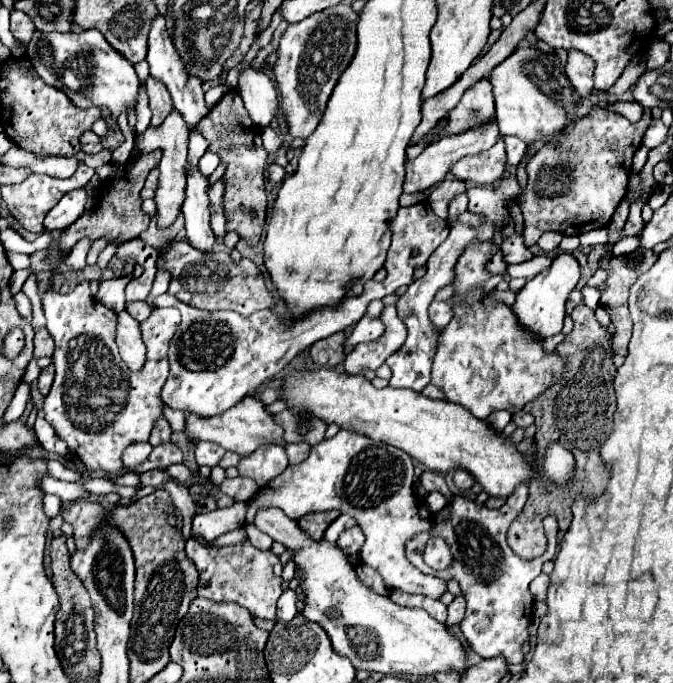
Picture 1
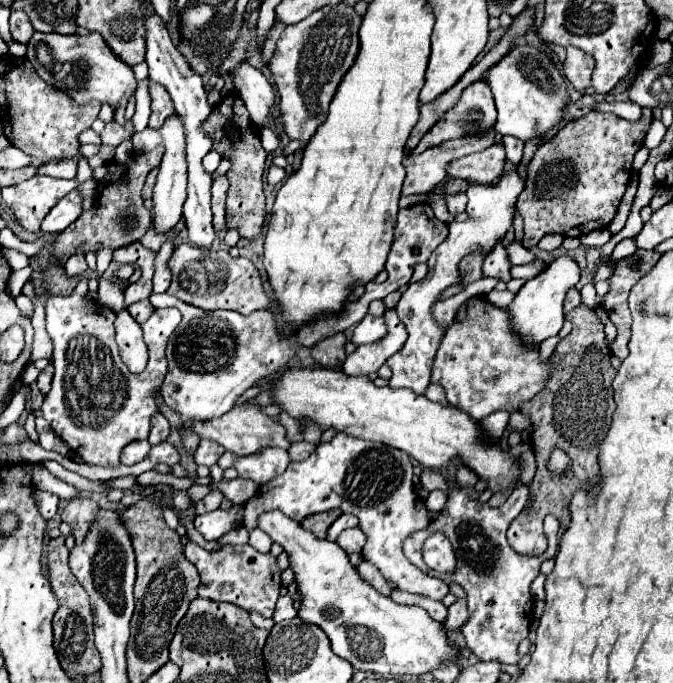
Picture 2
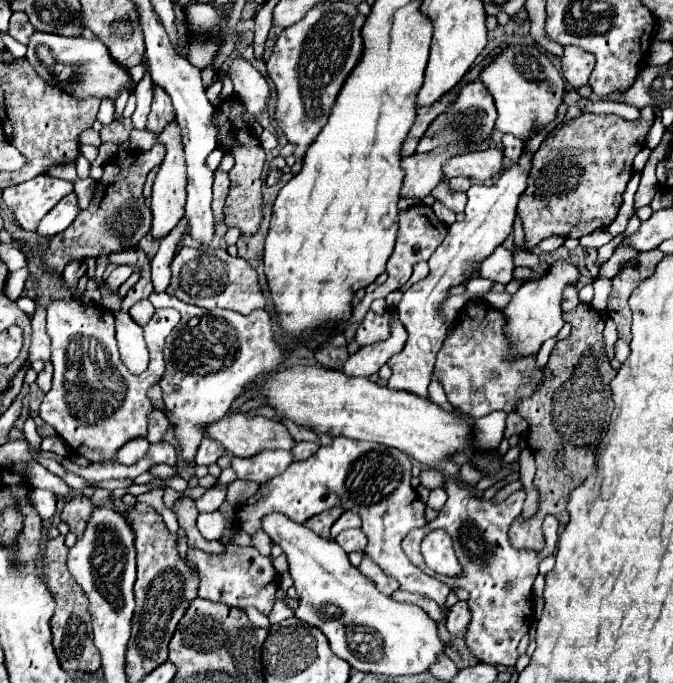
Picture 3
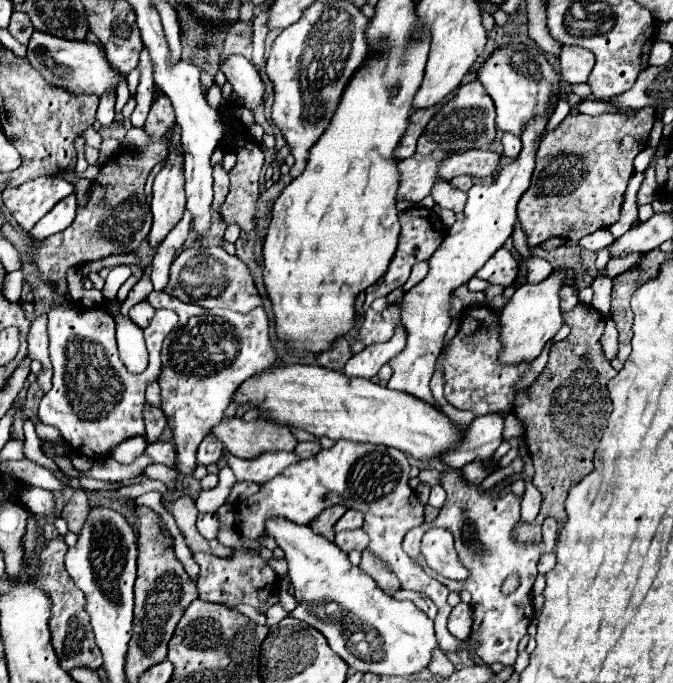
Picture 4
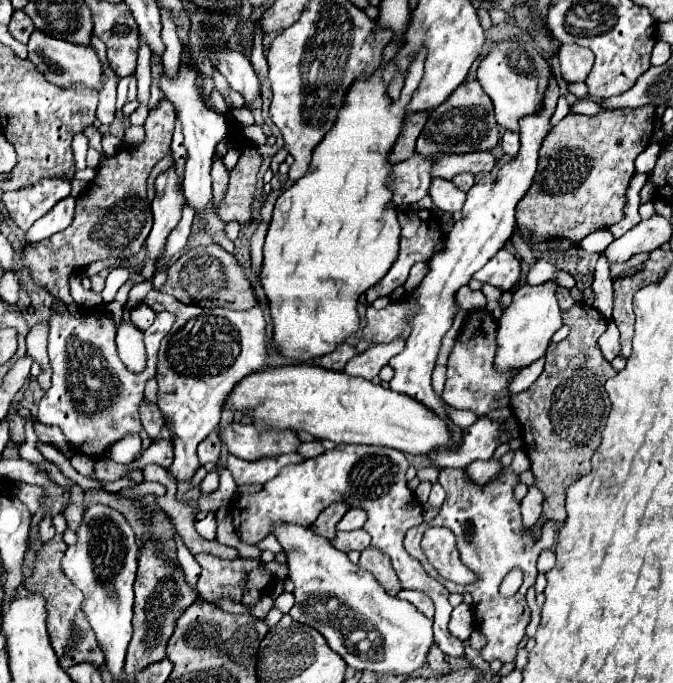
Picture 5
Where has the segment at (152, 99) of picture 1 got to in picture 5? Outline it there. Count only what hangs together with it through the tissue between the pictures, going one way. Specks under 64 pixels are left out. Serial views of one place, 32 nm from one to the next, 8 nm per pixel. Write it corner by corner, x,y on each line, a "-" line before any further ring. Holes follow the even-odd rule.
166,98
160,100
160,104
154,110
150,110
144,122
146,144
140,144
136,148
122,148
116,156
102,156
98,174
92,180
88,194
84,194
76,204
76,214
72,224
60,234
36,242
26,250
24,264
30,268
34,280
40,286
48,288
48,292
58,300
62,300
66,306
70,306
70,292
68,292
70,272
82,270
88,264
110,256
132,258
142,248
152,228
150,202
146,198
146,180
154,164
170,154
174,122
176,114
172,102
-
114,186
120,186
120,190
114,190
-
138,234
140,240
136,240

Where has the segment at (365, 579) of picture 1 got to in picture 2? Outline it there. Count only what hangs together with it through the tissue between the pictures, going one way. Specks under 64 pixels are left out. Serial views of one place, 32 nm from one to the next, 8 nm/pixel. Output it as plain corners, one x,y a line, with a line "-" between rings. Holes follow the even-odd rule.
362,562
362,564
358,566
358,572
360,572
362,580
366,580
368,584
372,584
380,594
390,596
390,592
394,590
394,586
392,586
392,584
388,584
388,582
382,578
382,574
380,574
380,570
378,570
376,566
370,566
370,564

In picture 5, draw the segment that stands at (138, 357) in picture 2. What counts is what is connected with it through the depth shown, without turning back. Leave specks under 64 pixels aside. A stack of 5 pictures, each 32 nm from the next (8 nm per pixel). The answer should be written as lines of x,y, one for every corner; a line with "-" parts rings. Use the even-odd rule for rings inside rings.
120,320
116,332
116,344
120,360
126,364
130,372
142,372
146,366
146,348
144,348
144,334
132,322

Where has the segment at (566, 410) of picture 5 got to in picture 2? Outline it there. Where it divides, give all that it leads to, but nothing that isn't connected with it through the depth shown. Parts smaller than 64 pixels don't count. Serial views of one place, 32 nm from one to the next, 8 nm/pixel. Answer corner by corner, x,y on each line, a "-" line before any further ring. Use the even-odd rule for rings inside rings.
580,304
576,306
576,310
568,312
566,318
574,324
574,328
566,338
560,340
560,344
552,354
554,360
560,364
560,368
552,372
552,376
556,378
552,378
548,386
540,394
536,394
536,398
520,406
520,412
532,418
532,426
534,426
532,444
534,444
538,470
530,484
530,496
532,496
530,506
526,506
524,512
510,524
508,544
518,554
526,554
526,556
542,554
546,548
544,530
542,530
544,516
548,514
556,516
560,526
566,528
570,524
568,506
572,496
578,490
588,490
590,494
598,494
604,482
598,466
598,446
608,434
608,428
612,424
612,412
616,408
614,392
612,392
612,380
616,376
616,370
610,364
610,346
604,336
604,326
596,318
594,310
-
554,446
560,446
572,458
570,472
564,474
560,480
556,480
546,472
546,460

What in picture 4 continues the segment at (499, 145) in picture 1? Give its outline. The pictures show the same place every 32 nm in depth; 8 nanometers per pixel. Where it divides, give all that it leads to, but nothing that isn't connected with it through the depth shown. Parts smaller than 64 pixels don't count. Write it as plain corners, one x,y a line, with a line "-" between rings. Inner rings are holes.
468,150
452,154
440,164
440,176
452,180
454,176
468,174
472,178
492,176
500,168
500,154
492,150

